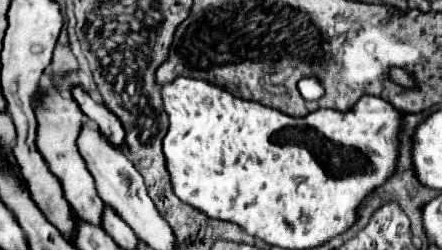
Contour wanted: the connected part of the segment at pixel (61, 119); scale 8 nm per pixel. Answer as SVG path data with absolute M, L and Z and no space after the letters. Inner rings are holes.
M55 88L47 90L47 104L43 104L43 108L35 108L35 112L37 112L37 124L39 124L37 126L37 148L39 148L41 156L45 158L49 170L59 178L65 198L71 204L75 216L87 224L101 226L105 204L97 196L93 176L89 174L85 160L79 156L77 144L75 144L85 114L81 112L81 108L77 106L75 100L61 98Z

